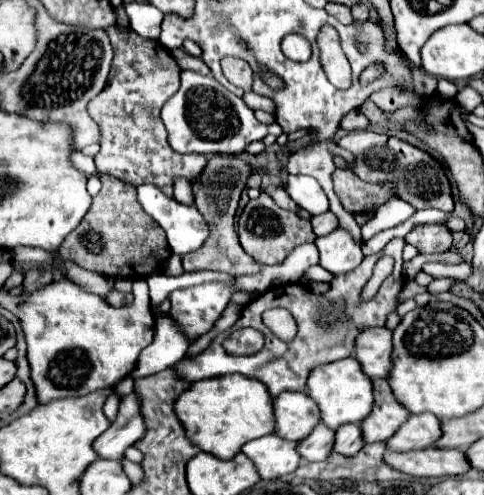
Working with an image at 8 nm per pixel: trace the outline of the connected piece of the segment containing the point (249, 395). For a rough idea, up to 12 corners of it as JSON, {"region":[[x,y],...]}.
{"region":[[259,380],[193,382],[173,410],[195,446],[229,460],[273,432]]}

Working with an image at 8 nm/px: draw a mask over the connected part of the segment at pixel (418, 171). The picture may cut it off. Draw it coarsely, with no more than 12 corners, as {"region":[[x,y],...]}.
{"region":[[349,132],[339,168],[397,182],[417,210],[453,212],[447,170],[395,136]]}

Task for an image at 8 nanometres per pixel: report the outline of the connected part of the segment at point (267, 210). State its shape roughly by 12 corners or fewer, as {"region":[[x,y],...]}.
{"region":[[267,192],[237,222],[243,250],[279,264],[315,242],[309,220],[279,208]]}

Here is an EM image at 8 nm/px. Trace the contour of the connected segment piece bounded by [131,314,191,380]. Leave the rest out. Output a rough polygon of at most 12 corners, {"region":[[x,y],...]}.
{"region":[[161,314],[153,344],[141,352],[131,378],[173,366],[191,342]]}

